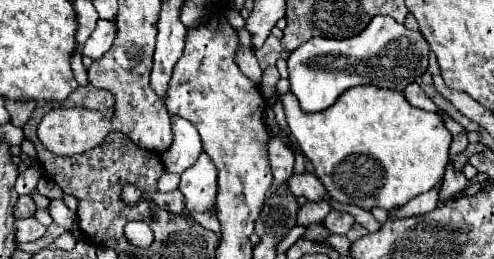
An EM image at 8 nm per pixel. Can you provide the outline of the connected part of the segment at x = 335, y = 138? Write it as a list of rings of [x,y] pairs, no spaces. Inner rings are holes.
[[[355,87],[343,93],[331,109],[323,113],[303,113],[299,103],[291,93],[283,95],[285,117],[291,135],[295,137],[303,155],[311,161],[315,175],[327,189],[329,197],[337,199],[339,203],[357,205],[361,209],[371,211],[373,207],[381,207],[385,211],[395,211],[409,203],[409,199],[431,191],[433,187],[443,183],[445,167],[449,163],[449,147],[451,147],[451,133],[447,131],[443,119],[437,113],[415,109],[401,91],[393,89],[379,89],[379,87]]]

